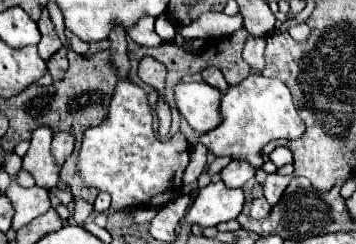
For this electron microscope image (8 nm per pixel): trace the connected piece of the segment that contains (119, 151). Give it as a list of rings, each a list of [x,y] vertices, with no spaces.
[[[115,30],[109,36],[109,40],[111,40],[111,48],[109,48],[111,60],[117,70],[117,86],[115,86],[105,120],[95,128],[87,128],[83,134],[83,142],[77,152],[77,174],[89,188],[111,194],[111,210],[115,210],[115,212],[121,212],[125,208],[163,208],[165,204],[173,202],[175,198],[179,198],[183,194],[181,178],[183,178],[183,172],[191,158],[191,144],[187,142],[183,132],[173,134],[173,138],[169,138],[165,142],[153,134],[153,124],[151,124],[153,110],[149,106],[147,94],[141,86],[133,84],[129,78],[131,62],[129,62],[129,50],[127,50],[123,30]]]

